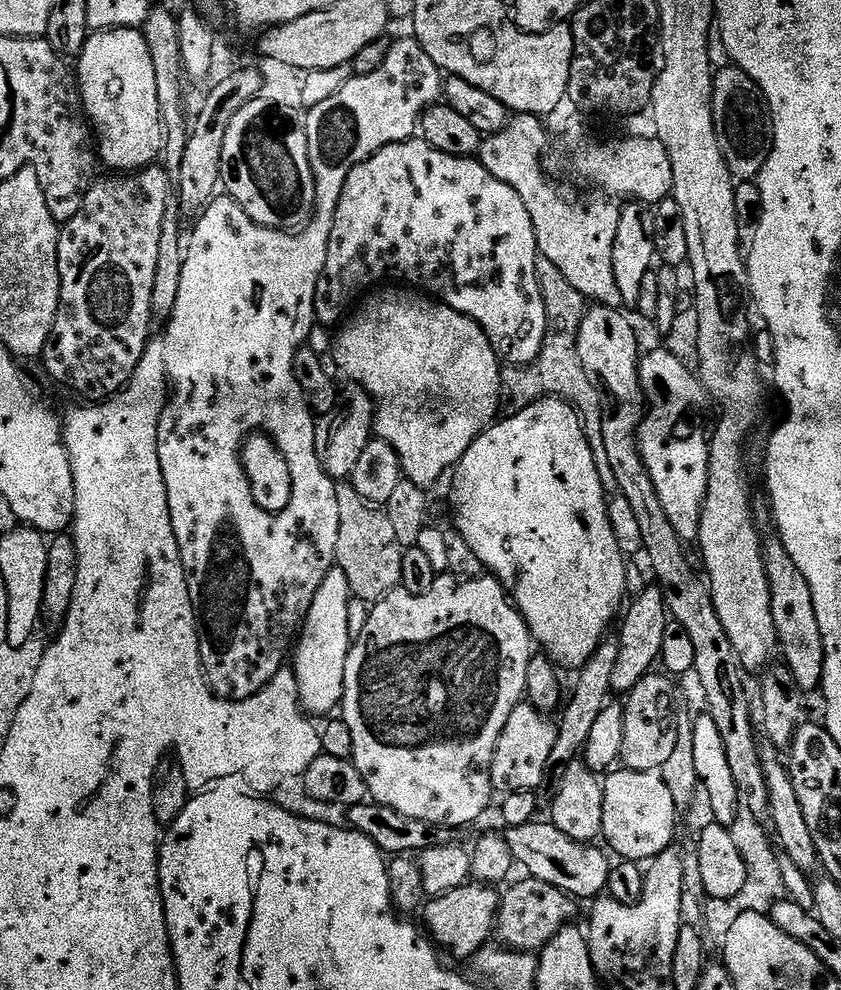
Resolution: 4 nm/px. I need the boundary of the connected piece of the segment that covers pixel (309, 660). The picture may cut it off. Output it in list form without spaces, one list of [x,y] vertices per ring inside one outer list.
[[[334,566],[326,574],[322,586],[318,586],[318,594],[314,594],[314,602],[310,606],[308,616],[298,632],[294,644],[296,664],[294,671],[300,694],[300,707],[309,717],[327,717],[341,707],[344,699],[344,675],[346,674],[346,658],[352,646],[353,633],[348,633],[348,600],[353,599],[348,589],[346,574],[338,566]]]

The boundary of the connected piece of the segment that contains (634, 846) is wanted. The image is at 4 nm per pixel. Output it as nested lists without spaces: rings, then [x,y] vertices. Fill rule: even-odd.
[[[616,770],[607,779],[603,781],[602,836],[605,841],[608,839],[609,846],[628,862],[651,862],[669,851],[676,836],[676,824],[678,828],[678,813],[662,776]]]

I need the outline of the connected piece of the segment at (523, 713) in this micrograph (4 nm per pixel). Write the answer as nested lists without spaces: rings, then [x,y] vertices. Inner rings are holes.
[[[527,702],[516,705],[500,735],[491,762],[491,782],[500,794],[537,791],[550,766],[554,743],[557,742],[557,725],[548,721],[543,713]]]

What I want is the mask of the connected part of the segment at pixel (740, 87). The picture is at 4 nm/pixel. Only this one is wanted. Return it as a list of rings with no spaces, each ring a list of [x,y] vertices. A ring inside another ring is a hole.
[[[727,66],[715,73],[712,78],[712,117],[714,118],[714,130],[718,138],[718,146],[722,150],[722,158],[730,170],[733,181],[752,182],[757,179],[766,166],[766,158],[772,153],[774,142],[774,122],[772,111],[762,94],[762,90],[741,68]]]

